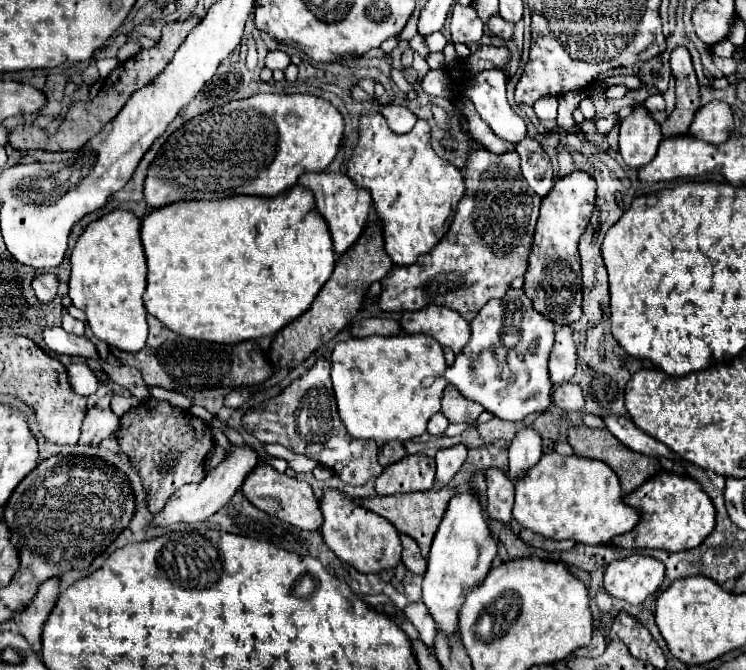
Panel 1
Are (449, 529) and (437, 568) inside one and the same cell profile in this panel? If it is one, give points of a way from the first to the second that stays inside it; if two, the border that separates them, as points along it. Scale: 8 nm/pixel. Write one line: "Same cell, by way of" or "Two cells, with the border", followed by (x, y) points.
Same cell, by way of (439, 548)

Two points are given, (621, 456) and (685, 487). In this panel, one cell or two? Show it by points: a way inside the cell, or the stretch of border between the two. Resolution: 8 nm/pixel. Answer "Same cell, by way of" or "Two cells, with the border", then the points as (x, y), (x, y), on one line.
Two cells, with the border (623, 495), (631, 494), (662, 469)

